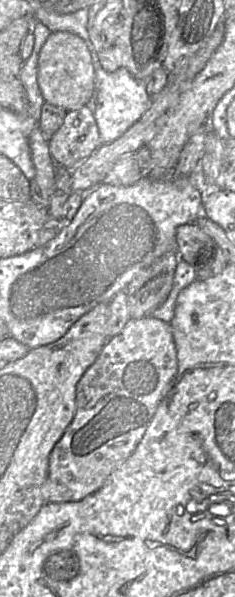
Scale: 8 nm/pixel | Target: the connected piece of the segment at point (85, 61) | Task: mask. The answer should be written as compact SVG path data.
M68 31L51 32L38 58L38 85L46 103L71 111L91 105L95 94L95 69L85 41Z

